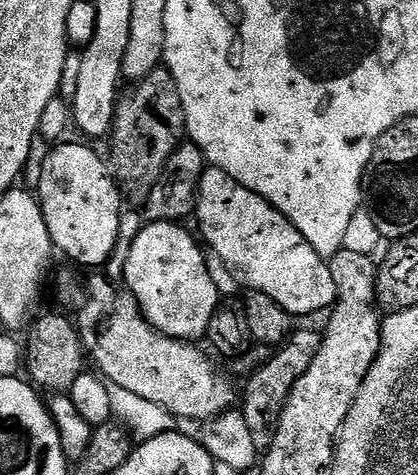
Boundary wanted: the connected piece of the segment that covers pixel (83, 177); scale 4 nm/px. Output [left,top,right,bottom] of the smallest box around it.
[35,143,123,269]

